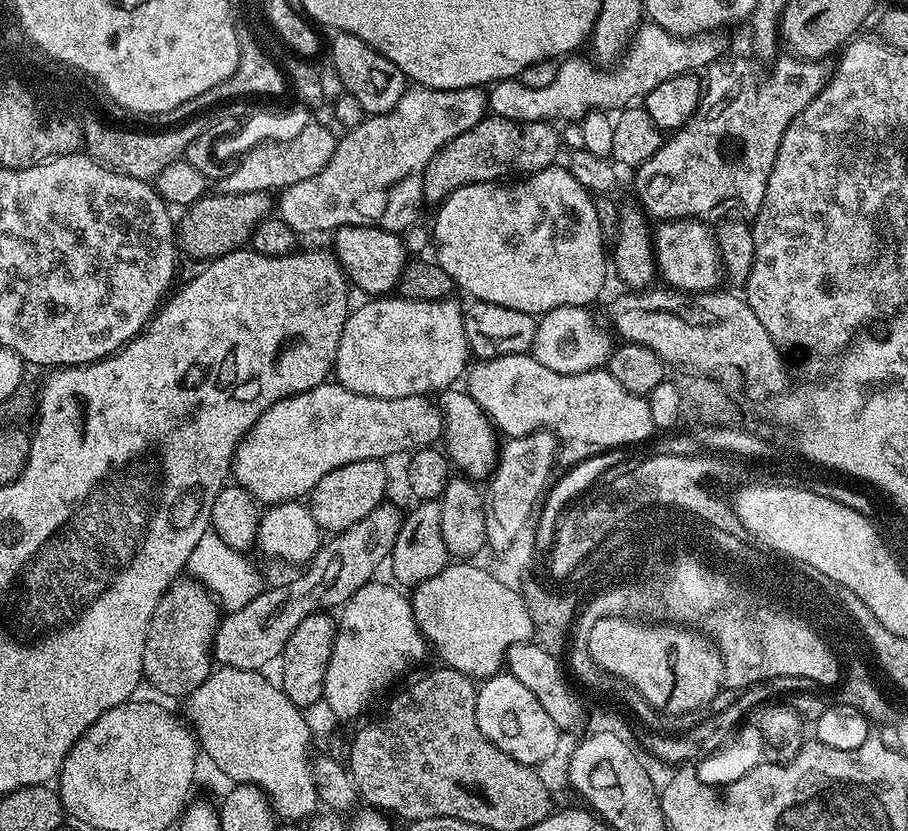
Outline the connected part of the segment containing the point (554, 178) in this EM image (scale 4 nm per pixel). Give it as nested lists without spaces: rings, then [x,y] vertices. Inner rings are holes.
[[[566,166],[543,168],[525,175],[523,178],[513,179],[511,182],[487,180],[477,184],[467,184],[451,192],[446,199],[441,200],[435,212],[436,221],[432,224],[432,240],[436,243],[435,263],[440,264],[442,270],[446,270],[446,274],[450,274],[453,285],[459,291],[461,288],[466,295],[472,296],[468,298],[473,301],[481,300],[482,302],[490,302],[494,306],[508,306],[514,310],[522,310],[523,313],[541,316],[562,306],[578,306],[579,308],[592,306],[592,303],[599,298],[604,283],[608,280],[608,272],[610,276],[610,260],[607,255],[604,257],[606,239],[600,232],[598,215],[595,214],[593,193],[586,191],[582,182],[578,182],[578,178],[574,178],[574,174],[570,174],[570,170]]]

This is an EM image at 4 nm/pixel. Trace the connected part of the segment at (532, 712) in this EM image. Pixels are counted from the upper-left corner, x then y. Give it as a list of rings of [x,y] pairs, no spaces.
[[[507,674],[487,677],[477,687],[476,717],[478,730],[482,730],[482,734],[494,742],[494,746],[510,754],[510,758],[529,766],[540,766],[543,760],[550,759],[562,737],[554,718],[542,710],[542,702],[538,702],[538,698],[534,698],[534,694],[530,694],[530,690],[526,690],[518,678]]]

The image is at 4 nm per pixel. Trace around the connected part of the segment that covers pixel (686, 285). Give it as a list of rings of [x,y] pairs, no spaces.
[[[661,220],[655,225],[651,238],[658,276],[667,287],[689,294],[710,292],[721,287],[722,263],[716,233],[705,221]]]

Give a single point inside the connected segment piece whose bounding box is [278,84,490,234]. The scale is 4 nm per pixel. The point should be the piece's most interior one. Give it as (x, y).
(375, 178)

